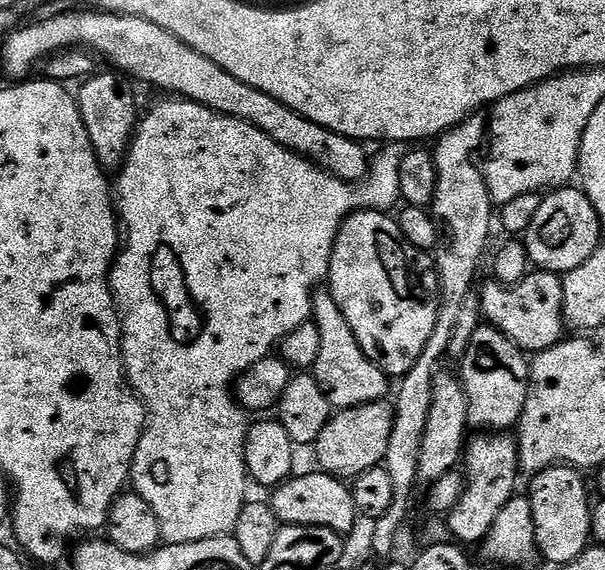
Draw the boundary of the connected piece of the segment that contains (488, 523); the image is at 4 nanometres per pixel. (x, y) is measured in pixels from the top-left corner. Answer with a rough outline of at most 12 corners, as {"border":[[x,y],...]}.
{"border":[[477,434],[447,531],[480,545],[518,491],[516,439]]}

